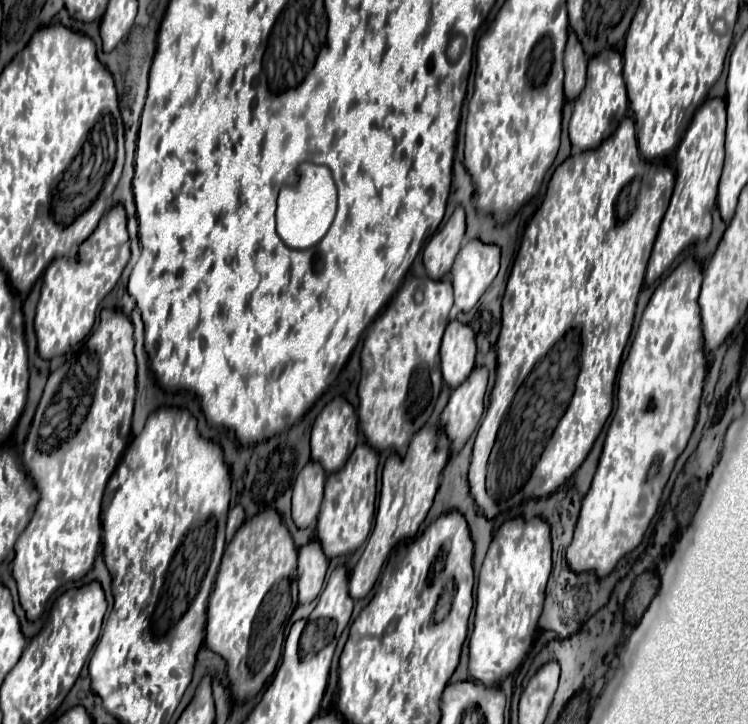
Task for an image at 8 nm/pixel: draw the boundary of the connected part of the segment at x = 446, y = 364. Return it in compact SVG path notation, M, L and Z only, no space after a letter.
M451 320L441 342L441 372L449 388L459 386L475 366L475 334L467 324Z

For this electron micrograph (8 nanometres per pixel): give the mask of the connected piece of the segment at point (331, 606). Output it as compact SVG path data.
M337 566L331 572L327 586L323 588L323 592L319 596L315 610L311 612L311 618L319 618L319 614L331 614L331 620L335 620L335 624L337 624L335 636L339 636L343 632L343 628L347 626L351 612L353 612L353 600L347 592L347 584L349 584L347 568Z

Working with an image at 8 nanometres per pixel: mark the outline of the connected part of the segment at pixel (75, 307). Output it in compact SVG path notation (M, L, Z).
M115 204L103 214L99 226L93 234L79 244L69 254L55 258L45 274L41 286L41 298L35 314L35 332L37 332L37 350L39 356L51 360L65 354L73 344L83 340L95 322L95 310L99 302L113 290L123 268L131 256L129 234L127 234L127 216L123 204Z

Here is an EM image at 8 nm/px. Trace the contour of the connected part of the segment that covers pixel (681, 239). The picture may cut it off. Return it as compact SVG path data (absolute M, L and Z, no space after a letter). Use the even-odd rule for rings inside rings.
M723 98L705 100L701 108L695 112L695 118L687 128L687 134L683 136L683 142L677 148L677 162L679 162L677 180L649 258L647 276L645 276L647 284L653 284L671 266L671 262L679 256L683 248L687 248L697 240L705 240L709 236L711 212L715 208L715 196L717 196L717 182L723 168L723 142L725 142L725 100Z

